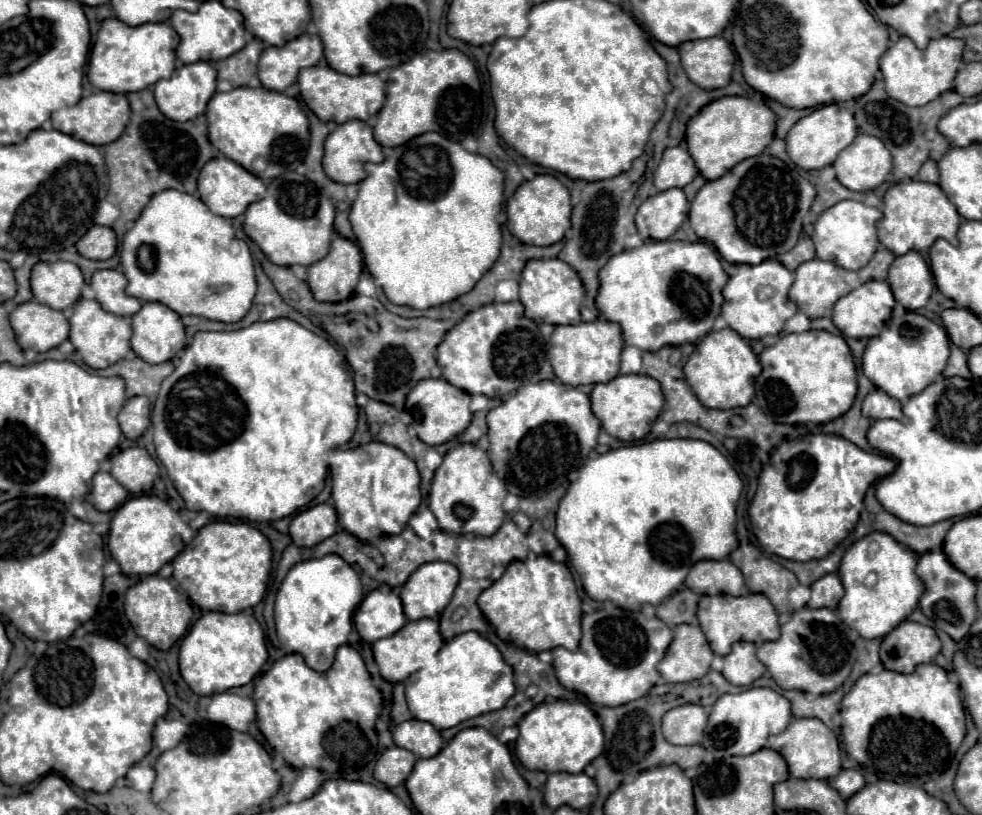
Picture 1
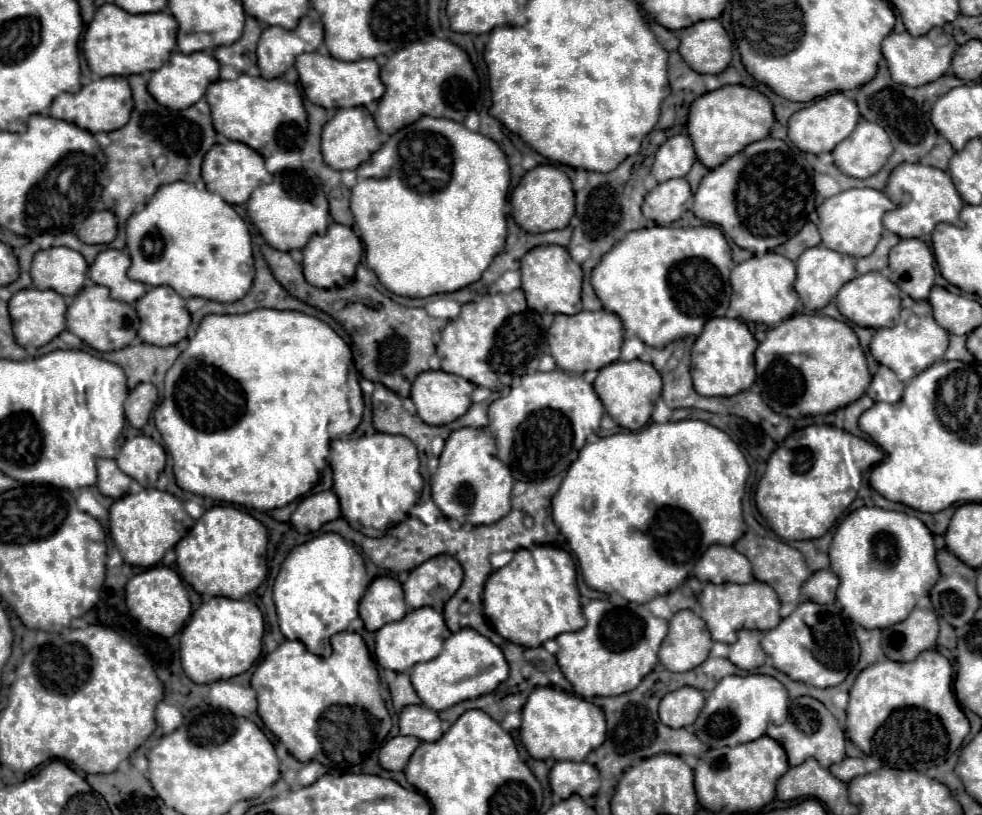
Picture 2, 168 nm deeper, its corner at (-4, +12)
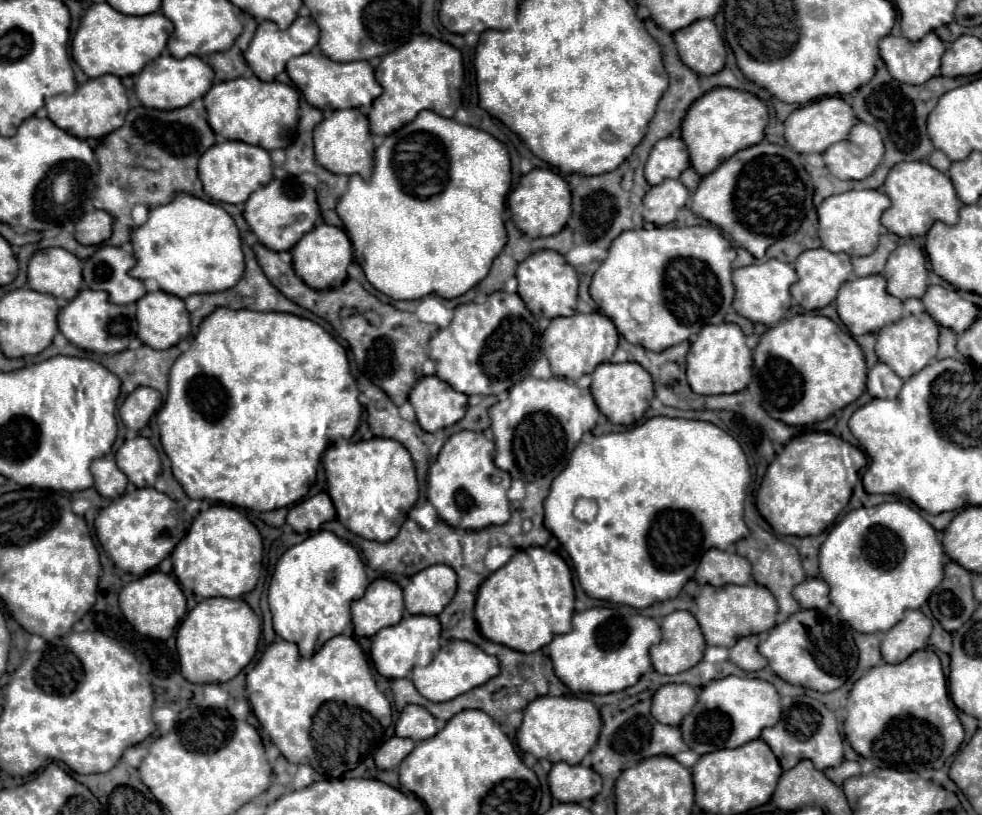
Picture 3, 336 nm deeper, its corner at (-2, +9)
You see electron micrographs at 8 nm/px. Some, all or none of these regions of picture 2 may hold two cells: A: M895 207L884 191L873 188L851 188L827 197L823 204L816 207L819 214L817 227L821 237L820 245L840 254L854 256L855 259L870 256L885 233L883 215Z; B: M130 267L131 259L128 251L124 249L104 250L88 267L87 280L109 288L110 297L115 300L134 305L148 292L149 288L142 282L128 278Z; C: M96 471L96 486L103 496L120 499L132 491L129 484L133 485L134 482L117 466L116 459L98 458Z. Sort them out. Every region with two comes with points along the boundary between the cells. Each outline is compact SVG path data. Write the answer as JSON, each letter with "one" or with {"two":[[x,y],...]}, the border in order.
{"A":"one","B":"one","C":"one"}

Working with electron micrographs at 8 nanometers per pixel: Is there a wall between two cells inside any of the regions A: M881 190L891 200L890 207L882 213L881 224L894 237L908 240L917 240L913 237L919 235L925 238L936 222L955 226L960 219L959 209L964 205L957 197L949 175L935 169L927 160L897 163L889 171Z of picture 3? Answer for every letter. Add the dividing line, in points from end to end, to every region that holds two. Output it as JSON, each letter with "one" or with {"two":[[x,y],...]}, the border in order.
{"A":"one"}

